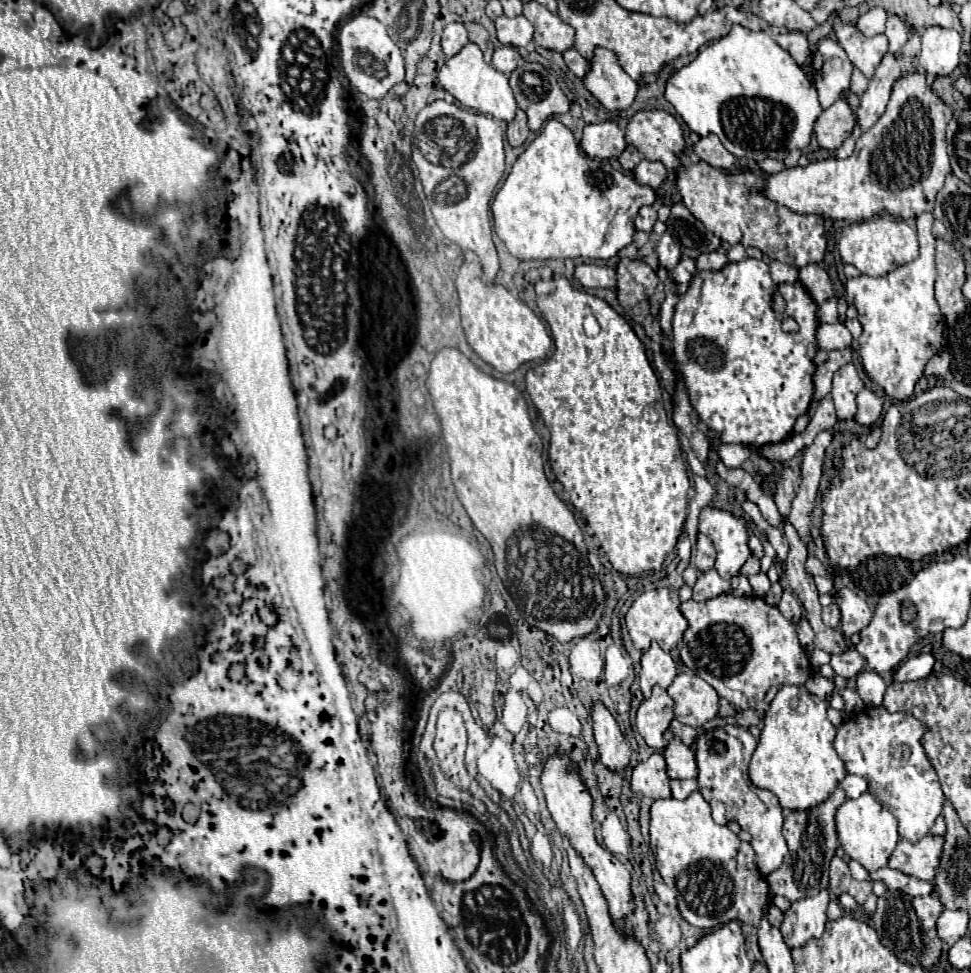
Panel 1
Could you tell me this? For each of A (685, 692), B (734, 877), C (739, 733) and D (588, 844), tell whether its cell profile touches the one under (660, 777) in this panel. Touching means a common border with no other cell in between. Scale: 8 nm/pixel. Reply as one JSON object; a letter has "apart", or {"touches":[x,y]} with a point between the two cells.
{"A":"apart","B":{"touches":[662,798]},"C":"apart","D":"apart"}

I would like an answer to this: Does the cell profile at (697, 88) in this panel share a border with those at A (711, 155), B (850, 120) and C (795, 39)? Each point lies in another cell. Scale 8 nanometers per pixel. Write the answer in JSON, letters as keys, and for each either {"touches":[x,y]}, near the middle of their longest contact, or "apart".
{"A":{"touches":[722,144]},"B":{"touches":[816,121]},"C":{"touches":[788,52]}}

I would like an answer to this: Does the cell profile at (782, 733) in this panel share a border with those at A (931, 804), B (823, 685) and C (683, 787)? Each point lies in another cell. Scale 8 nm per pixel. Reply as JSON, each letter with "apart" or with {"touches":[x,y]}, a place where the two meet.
{"A":{"touches":[838,754]},"B":{"touches":[814,694]},"C":"apart"}

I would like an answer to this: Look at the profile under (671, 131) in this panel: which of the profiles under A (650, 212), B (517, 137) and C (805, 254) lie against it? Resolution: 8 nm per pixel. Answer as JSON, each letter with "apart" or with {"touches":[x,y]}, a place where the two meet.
{"A":"apart","B":"apart","C":{"touches":[680,160]}}

